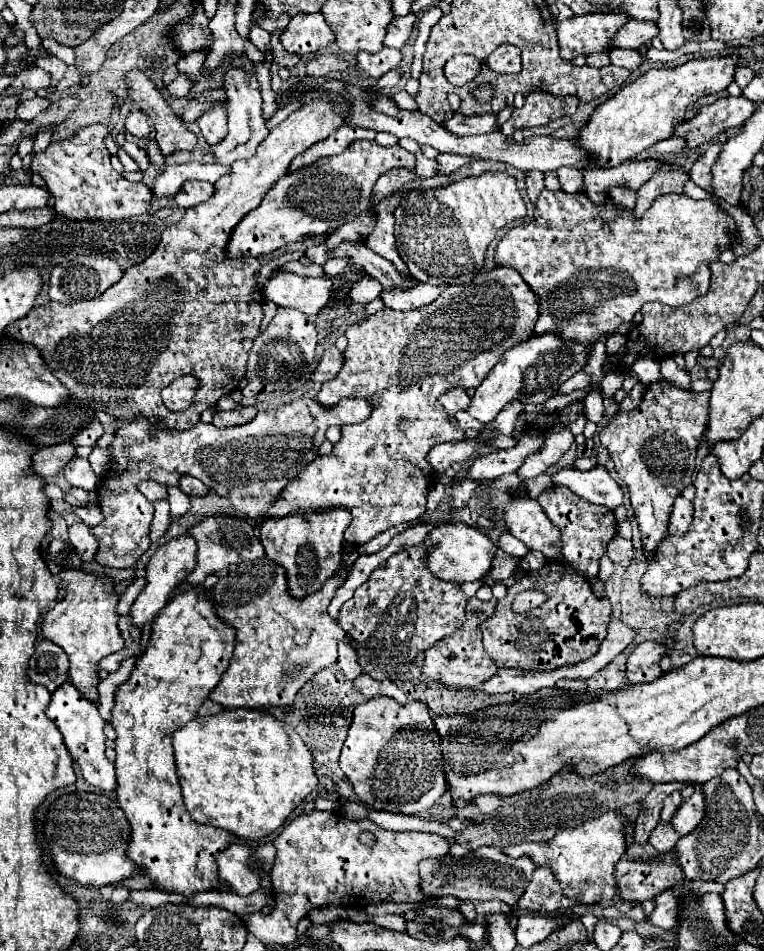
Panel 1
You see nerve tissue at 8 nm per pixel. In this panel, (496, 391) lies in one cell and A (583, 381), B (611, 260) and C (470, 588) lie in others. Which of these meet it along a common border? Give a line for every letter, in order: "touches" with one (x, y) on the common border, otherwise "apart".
A: touches (566, 380)
B: touches (562, 338)
C: apart

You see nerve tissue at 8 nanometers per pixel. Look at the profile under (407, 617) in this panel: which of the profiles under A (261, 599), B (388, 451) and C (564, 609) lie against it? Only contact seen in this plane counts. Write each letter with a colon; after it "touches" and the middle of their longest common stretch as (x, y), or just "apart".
A: touches (345, 632)
B: apart
C: apart

